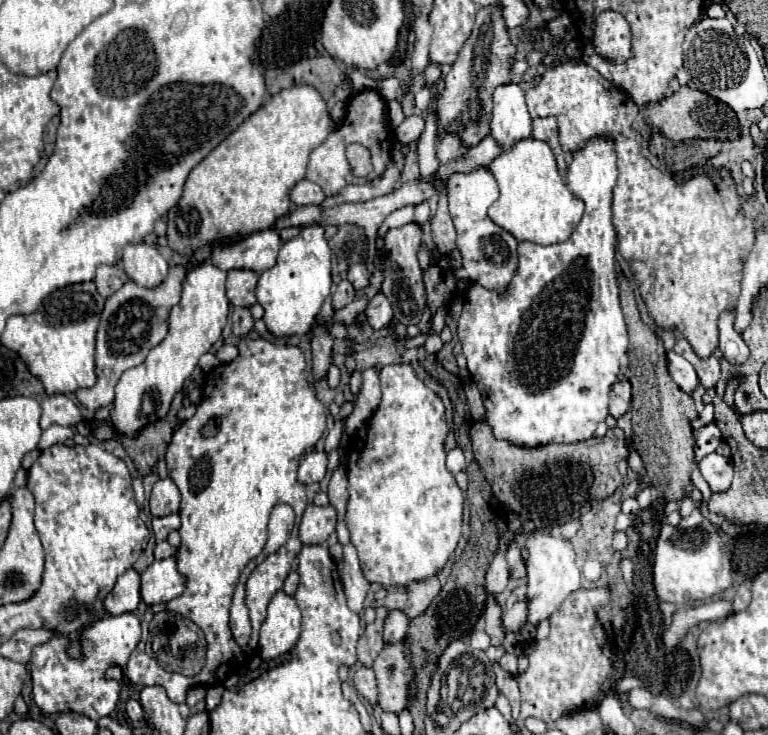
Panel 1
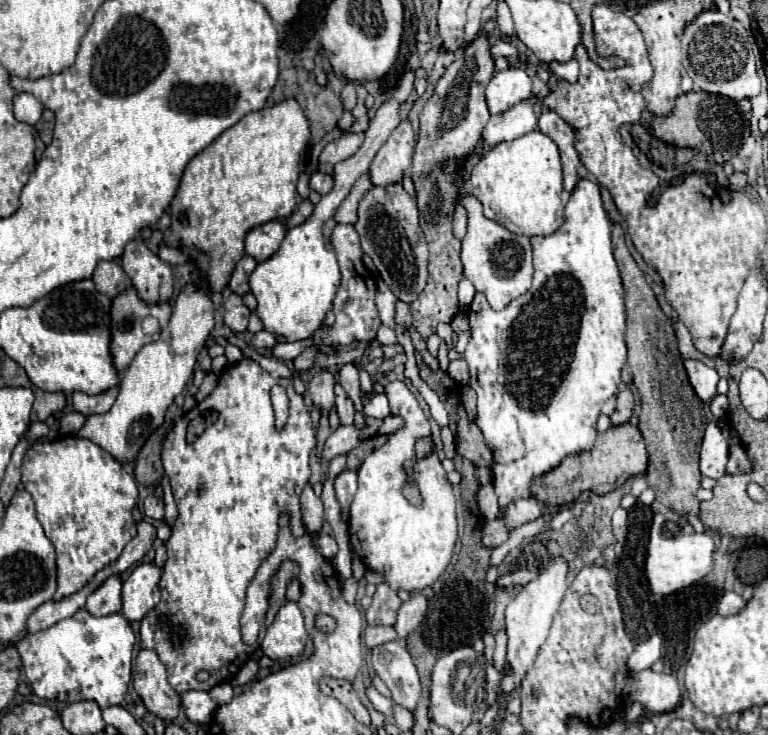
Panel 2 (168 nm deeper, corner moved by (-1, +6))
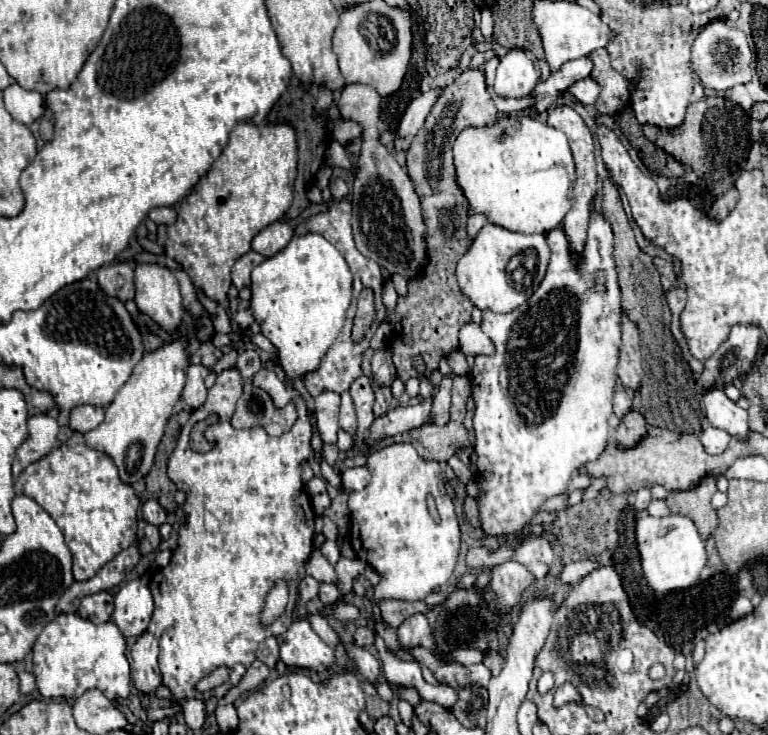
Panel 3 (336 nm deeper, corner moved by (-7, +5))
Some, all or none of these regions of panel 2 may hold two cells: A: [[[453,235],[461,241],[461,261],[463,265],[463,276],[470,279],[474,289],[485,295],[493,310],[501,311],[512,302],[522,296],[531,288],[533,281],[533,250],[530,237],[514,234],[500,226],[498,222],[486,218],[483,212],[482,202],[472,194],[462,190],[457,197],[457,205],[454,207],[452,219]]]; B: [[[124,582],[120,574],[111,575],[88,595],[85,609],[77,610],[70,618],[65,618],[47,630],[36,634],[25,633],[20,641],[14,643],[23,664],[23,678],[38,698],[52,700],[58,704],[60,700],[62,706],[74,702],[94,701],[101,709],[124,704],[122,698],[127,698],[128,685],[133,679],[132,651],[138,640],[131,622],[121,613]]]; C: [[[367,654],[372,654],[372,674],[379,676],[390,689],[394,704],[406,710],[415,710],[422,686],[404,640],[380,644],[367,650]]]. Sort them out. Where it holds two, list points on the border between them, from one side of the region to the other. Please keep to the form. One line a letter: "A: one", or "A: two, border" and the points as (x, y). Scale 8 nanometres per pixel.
A: two, border (457, 204), (459, 203), (466, 213), (466, 230), (462, 240)
B: two, border (85, 609), (97, 616), (120, 612)
C: one

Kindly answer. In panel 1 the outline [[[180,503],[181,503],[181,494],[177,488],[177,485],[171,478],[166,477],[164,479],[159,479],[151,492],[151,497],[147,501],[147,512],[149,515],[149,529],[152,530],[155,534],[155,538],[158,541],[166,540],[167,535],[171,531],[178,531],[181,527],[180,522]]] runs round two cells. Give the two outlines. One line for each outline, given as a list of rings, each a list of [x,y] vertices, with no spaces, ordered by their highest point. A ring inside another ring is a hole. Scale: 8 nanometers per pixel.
[[[171,478],[159,479],[147,501],[147,512],[149,518],[169,516],[171,513],[180,511],[181,494],[177,485]]]
[[[171,513],[169,516],[162,516],[161,518],[152,517],[148,524],[158,541],[166,540],[171,531],[178,531],[181,527],[180,513]]]

